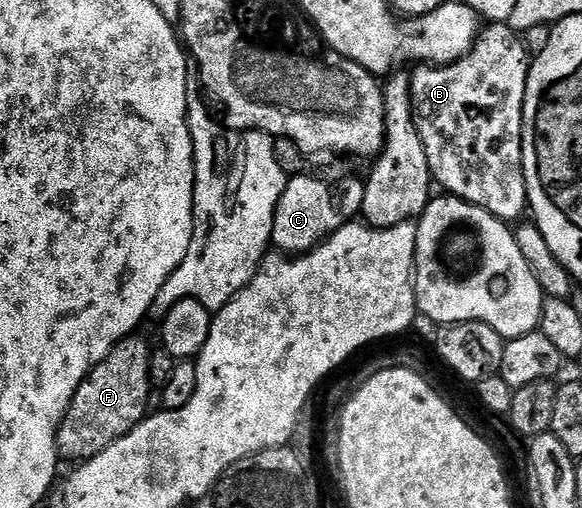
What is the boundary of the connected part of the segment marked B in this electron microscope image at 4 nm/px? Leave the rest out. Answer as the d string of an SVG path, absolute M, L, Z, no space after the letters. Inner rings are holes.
M490 23L488 26L482 27L480 36L477 37L477 41L473 43L473 49L468 52L462 60L459 62L455 62L454 64L442 64L440 66L417 66L414 68L417 68L414 70L414 72L411 72L411 79L409 81L409 89L411 90L411 94L413 95L413 119L417 122L417 129L419 130L419 134L423 138L423 146L427 150L427 158L429 159L429 172L433 175L434 181L438 185L442 184L444 191L448 193L448 195L451 196L457 196L460 198L460 200L466 200L467 202L471 202L475 206L479 206L483 210L487 210L491 215L497 216L500 220L506 221L506 222L514 222L513 220L520 221L522 217L521 215L526 215L528 206L529 206L529 195L527 194L527 182L525 181L525 171L523 170L523 146L521 145L521 135L523 134L523 110L521 107L525 105L525 95L527 94L527 78L529 77L529 65L531 63L531 52L528 52L527 49L525 49L525 44L522 39L522 37L519 35L519 33L514 30L513 28L510 28L508 23L503 24L495 24Z

